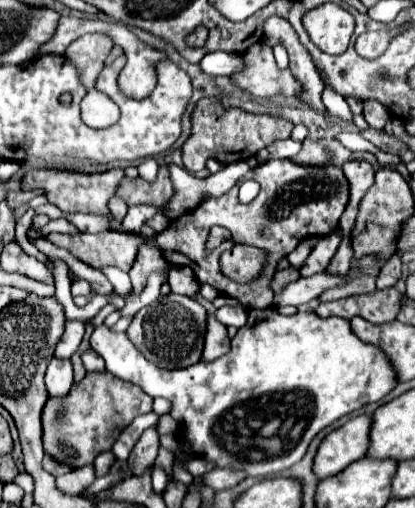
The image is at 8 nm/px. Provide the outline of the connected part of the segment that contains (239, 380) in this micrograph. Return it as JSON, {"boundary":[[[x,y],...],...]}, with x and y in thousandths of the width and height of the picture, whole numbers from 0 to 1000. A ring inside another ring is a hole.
{"boundary":[[[646,604],[636,608],[641,616],[651,612],[646,628],[617,628],[612,636],[593,636],[588,644],[573,648],[569,663],[559,667],[559,691],[549,691],[540,703],[530,703],[525,711],[511,711],[511,715],[477,715],[477,719],[463,719],[463,722],[448,722],[448,726],[429,726],[429,730],[405,730],[405,726],[386,726],[381,719],[352,711],[342,703],[342,695],[333,695],[323,687],[323,679],[313,675],[313,667],[304,663],[304,656],[275,656],[265,652],[255,640],[241,640],[227,648],[222,663],[217,663],[217,679],[231,695],[241,695],[255,711],[255,730],[265,730],[270,738],[289,742],[289,746],[304,746],[323,758],[337,758],[347,774],[357,774],[361,781],[395,781],[414,793],[414,805],[410,805],[410,817],[419,821],[419,829],[443,844],[434,844],[434,864],[443,868],[443,876],[467,892],[467,896],[482,896],[492,900],[496,907],[516,911],[520,919],[554,919],[554,923],[573,923],[573,927],[588,927],[598,939],[646,939],[646,935],[670,935],[689,923],[699,923],[708,911],[718,911],[747,868],[761,860],[766,848],[776,848],[781,841],[790,841],[795,833],[805,833],[810,825],[848,813],[848,809],[863,809],[867,801],[887,797],[887,793],[901,793],[901,789],[916,789],[925,778],[935,778],[949,762],[954,762],[954,738],[949,738],[949,726],[940,722],[930,699],[906,683],[906,679],[892,679],[892,675],[872,675],[843,648],[843,636],[824,624],[771,624],[761,620],[757,612],[723,612],[723,616],[708,616],[708,620],[680,620],[670,616],[660,604]]]}

